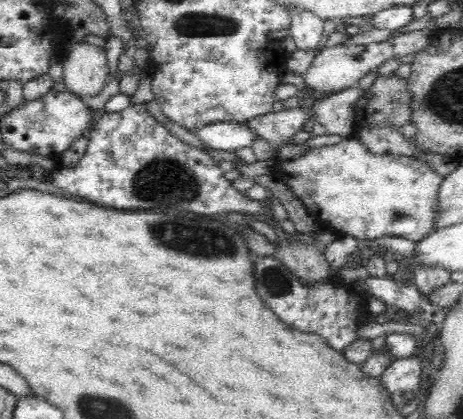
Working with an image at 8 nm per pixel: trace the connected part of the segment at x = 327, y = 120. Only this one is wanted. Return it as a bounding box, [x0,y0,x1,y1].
[310,87,360,139]

